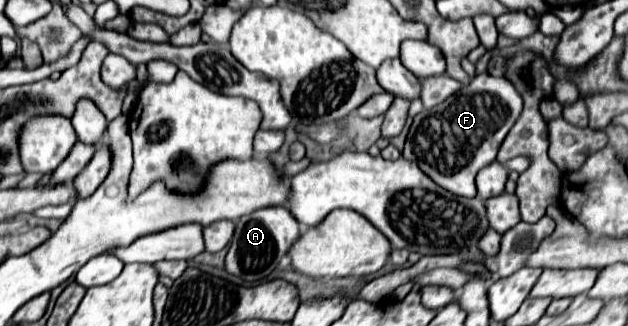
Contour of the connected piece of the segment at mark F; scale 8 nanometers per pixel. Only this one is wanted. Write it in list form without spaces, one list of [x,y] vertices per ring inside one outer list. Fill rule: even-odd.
[[[489,73],[475,75],[469,85],[445,99],[439,107],[423,111],[415,119],[413,143],[403,157],[413,161],[427,177],[431,177],[445,191],[459,197],[475,197],[475,175],[485,165],[493,163],[497,151],[523,111],[523,97],[507,79]]]

